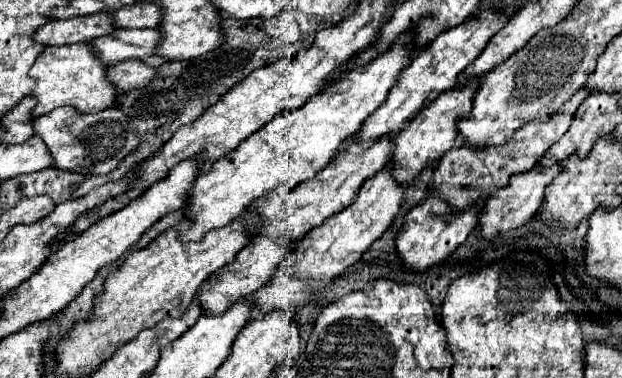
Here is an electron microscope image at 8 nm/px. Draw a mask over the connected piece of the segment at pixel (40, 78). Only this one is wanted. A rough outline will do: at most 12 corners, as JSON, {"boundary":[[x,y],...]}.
{"boundary":[[89,44],[47,46],[29,70],[33,116],[115,106]]}

